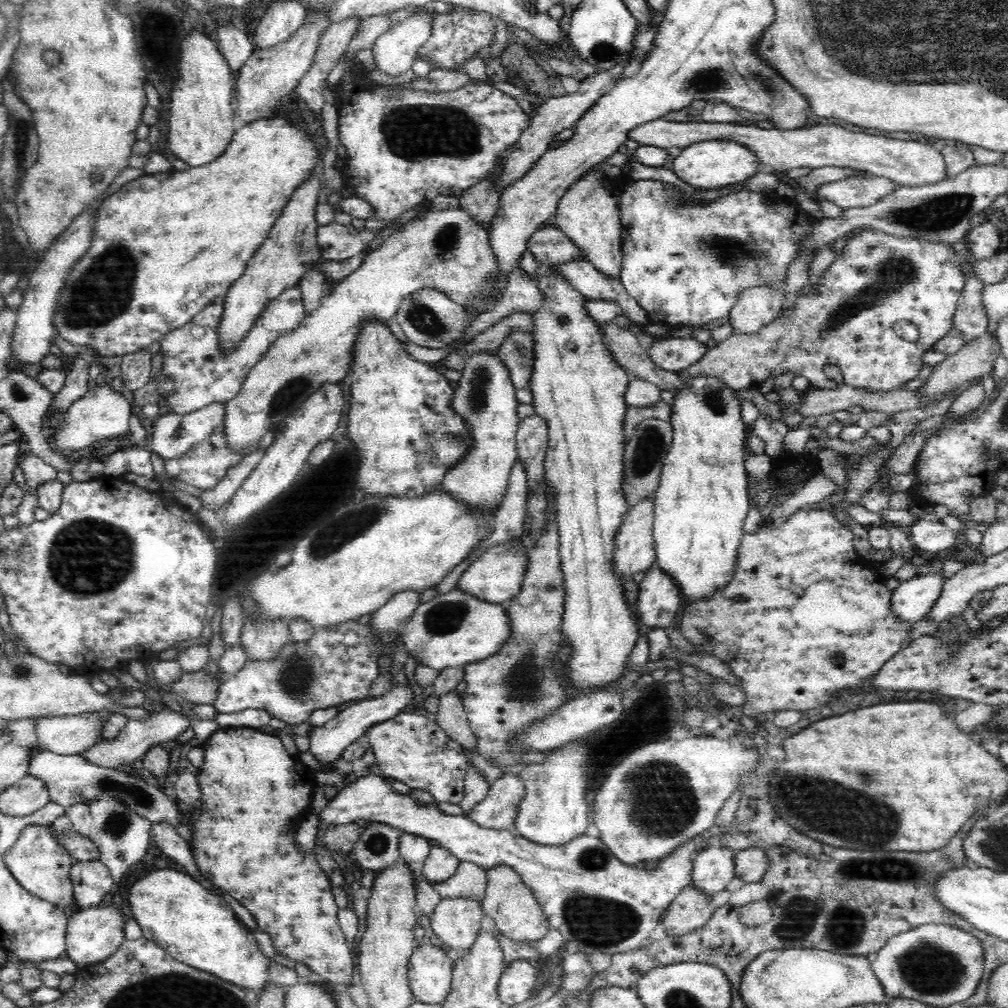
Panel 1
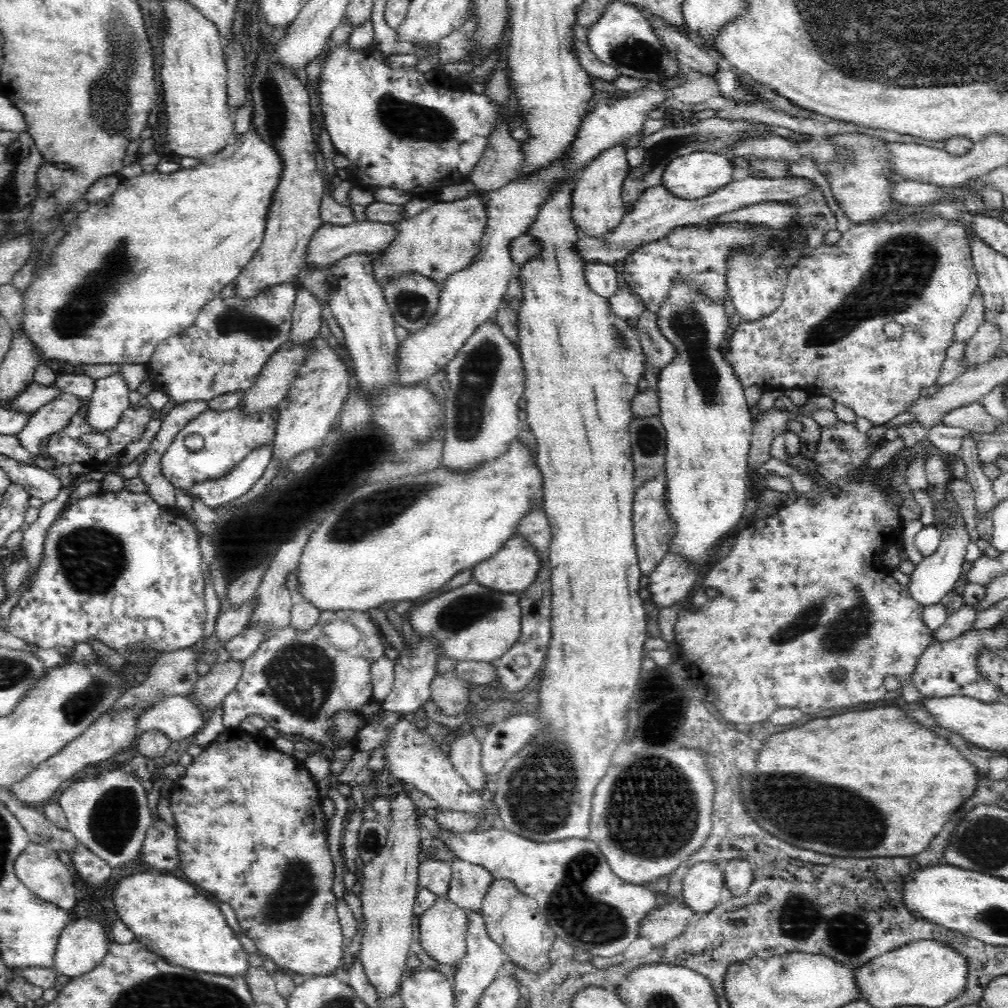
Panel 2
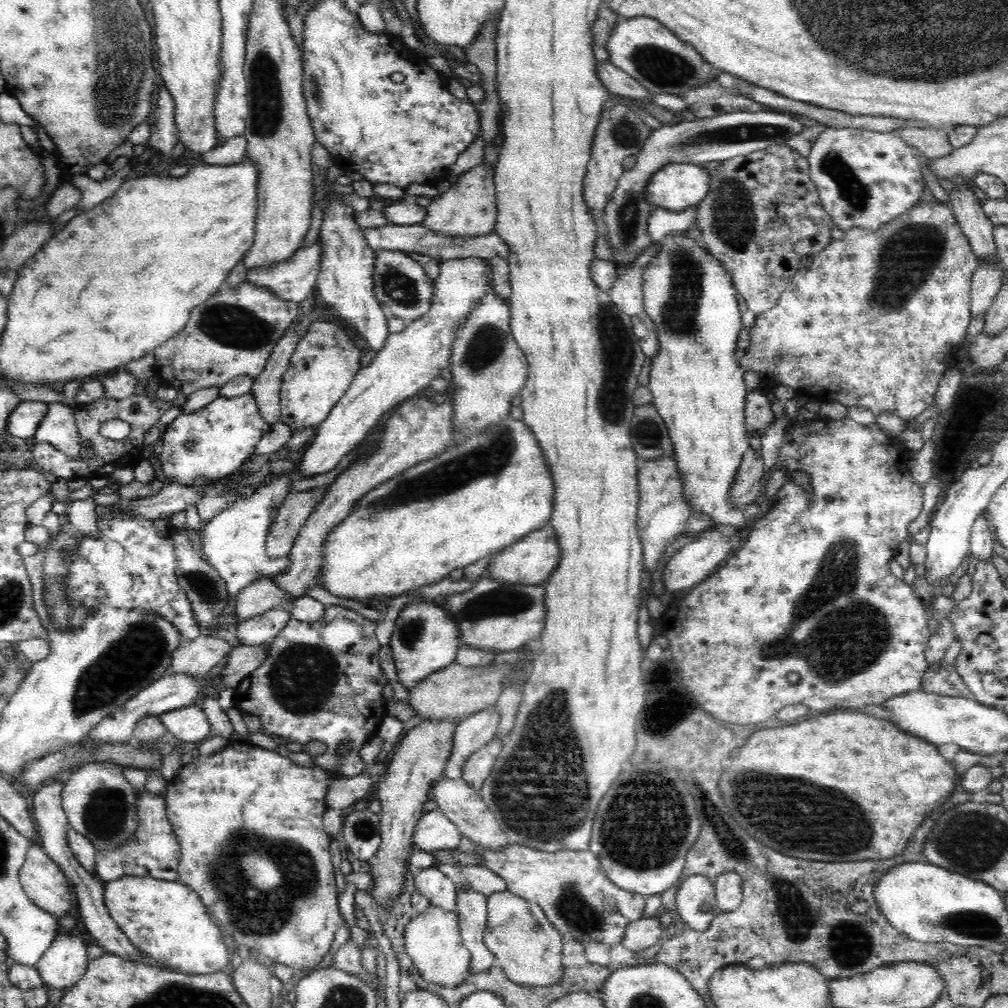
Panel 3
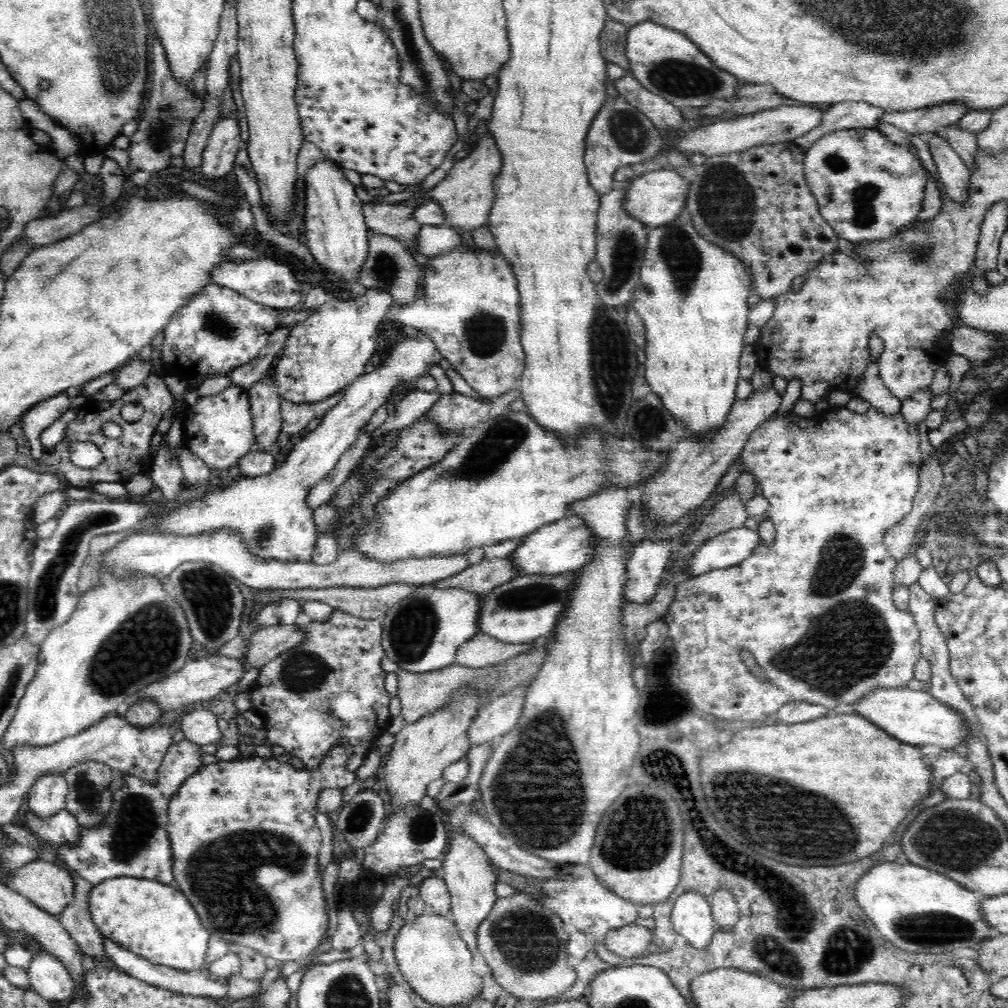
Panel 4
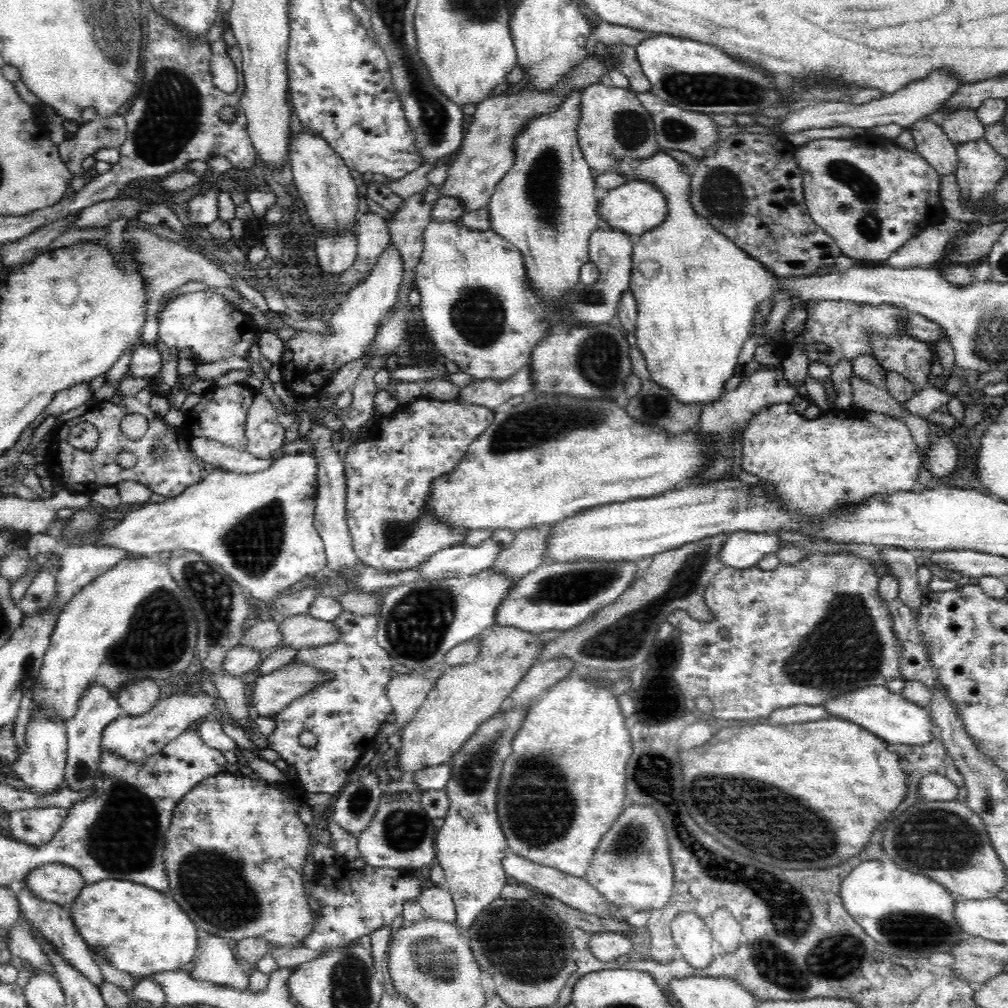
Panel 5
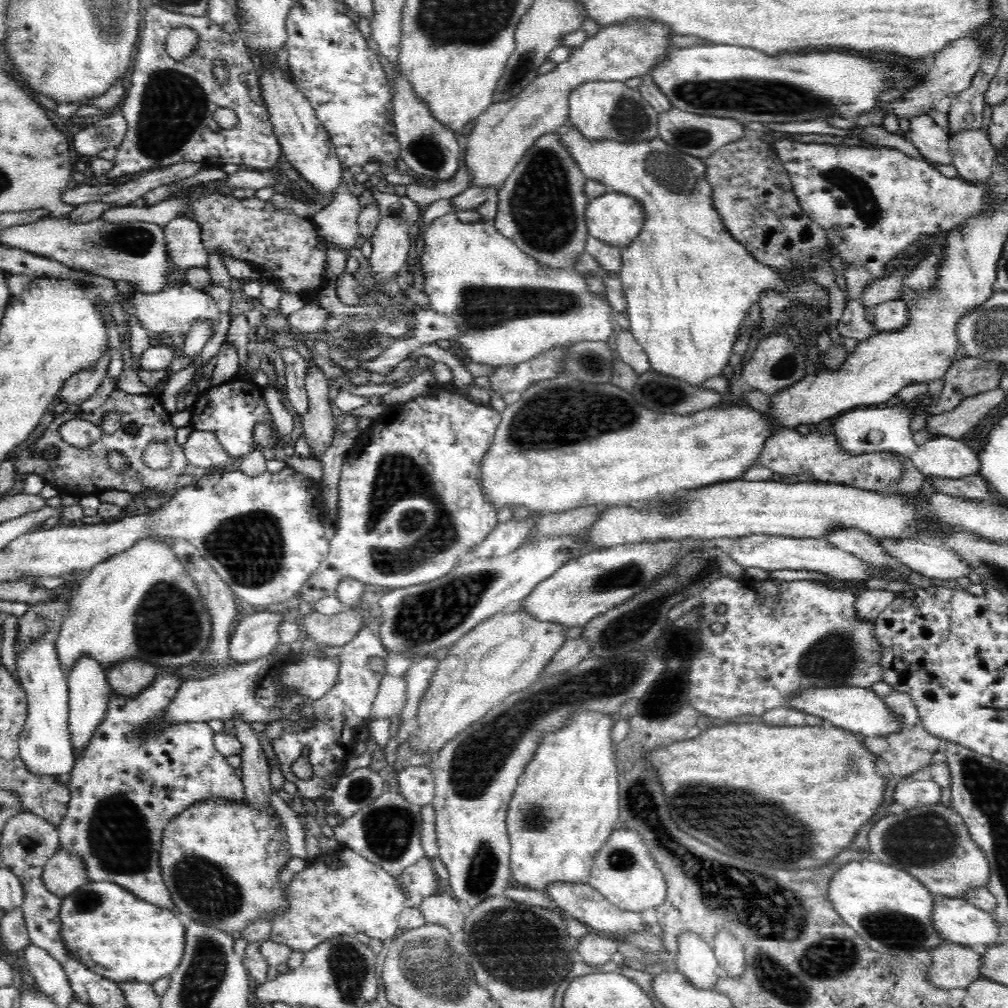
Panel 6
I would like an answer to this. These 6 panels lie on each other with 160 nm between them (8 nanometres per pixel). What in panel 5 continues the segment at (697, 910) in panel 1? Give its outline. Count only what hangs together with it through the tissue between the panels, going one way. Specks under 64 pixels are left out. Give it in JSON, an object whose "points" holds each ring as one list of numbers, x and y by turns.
{"points":[[620,932,592,933,587,950,592,951,597,959,604,962,614,962,619,956,630,956,634,948,632,938]]}

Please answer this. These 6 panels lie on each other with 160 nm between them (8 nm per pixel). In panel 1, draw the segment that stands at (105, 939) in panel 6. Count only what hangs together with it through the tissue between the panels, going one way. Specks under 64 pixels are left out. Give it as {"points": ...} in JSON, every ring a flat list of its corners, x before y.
{"points":[[156,870,144,878,140,878,130,890,130,908,142,929,143,937,164,948,168,955,190,967,210,972,228,982,250,988,257,992,268,986,270,980,270,960,260,951,254,938,254,932,248,930,242,921,234,914,230,905,222,897,204,888,196,882,192,875,186,875,176,870]]}

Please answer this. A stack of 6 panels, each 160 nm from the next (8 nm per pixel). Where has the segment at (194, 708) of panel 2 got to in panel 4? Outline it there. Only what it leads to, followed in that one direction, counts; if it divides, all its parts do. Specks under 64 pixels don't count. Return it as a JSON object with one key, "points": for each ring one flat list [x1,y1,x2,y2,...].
{"points":[[194,709,180,720,180,731,192,743,202,745,216,745,222,741,223,733,217,724,218,717,206,709]]}

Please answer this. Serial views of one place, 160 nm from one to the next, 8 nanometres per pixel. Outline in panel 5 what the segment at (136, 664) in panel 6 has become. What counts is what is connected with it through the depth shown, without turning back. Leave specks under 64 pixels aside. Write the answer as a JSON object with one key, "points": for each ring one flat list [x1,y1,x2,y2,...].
{"points":[[136,680,128,682,116,694,116,698,122,708,122,714,140,716,160,700,160,687,154,680]]}

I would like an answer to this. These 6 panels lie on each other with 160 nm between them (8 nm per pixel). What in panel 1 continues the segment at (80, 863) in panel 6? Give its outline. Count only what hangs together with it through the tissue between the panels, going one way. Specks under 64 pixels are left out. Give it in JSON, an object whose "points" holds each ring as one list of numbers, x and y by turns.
{"points":[[50,825,28,826,20,840,14,844,5,857,8,869,28,892,47,901,54,902,57,907,66,907,74,903,74,885,71,881,71,867,74,860,68,851,58,845,56,837,50,831]]}

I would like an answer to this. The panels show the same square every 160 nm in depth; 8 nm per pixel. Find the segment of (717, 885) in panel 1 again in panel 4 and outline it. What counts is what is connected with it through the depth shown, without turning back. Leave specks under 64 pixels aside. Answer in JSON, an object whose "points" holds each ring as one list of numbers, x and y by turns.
{"points":[[688,891,674,899,671,919,676,934,684,936,695,950,706,949,718,930,709,898,696,891]]}

